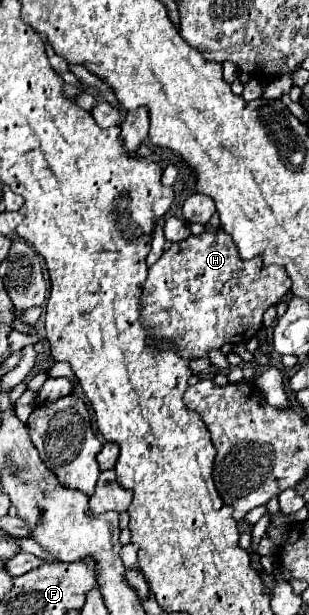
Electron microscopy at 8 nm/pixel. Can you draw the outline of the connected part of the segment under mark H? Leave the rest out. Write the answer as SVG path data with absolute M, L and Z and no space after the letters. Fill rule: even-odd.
M221 229L215 233L205 231L203 235L191 235L161 255L161 259L149 267L147 281L141 295L141 323L147 329L147 345L153 349L175 349L185 359L203 359L209 351L221 349L223 345L247 343L263 327L261 317L267 307L275 305L291 289L291 279L283 267L263 267L259 257L249 261L239 257L231 237Z

